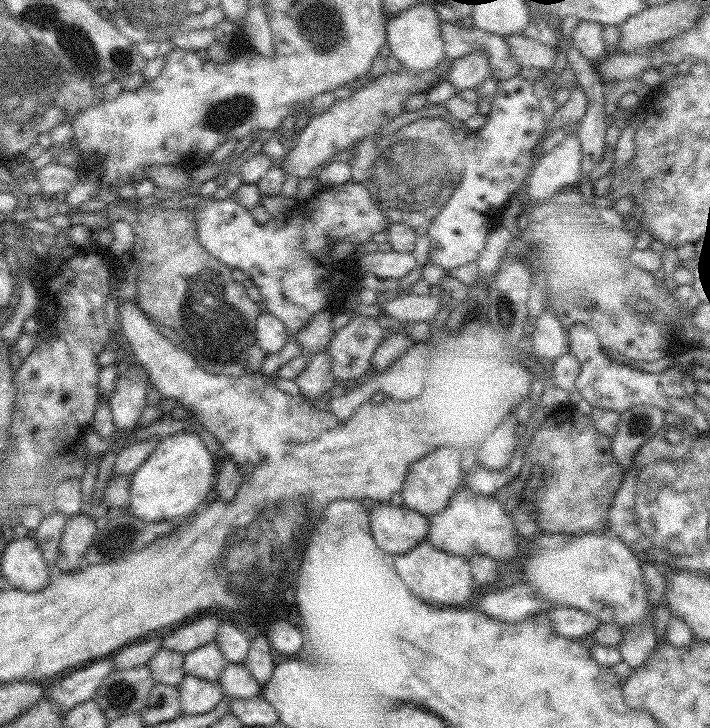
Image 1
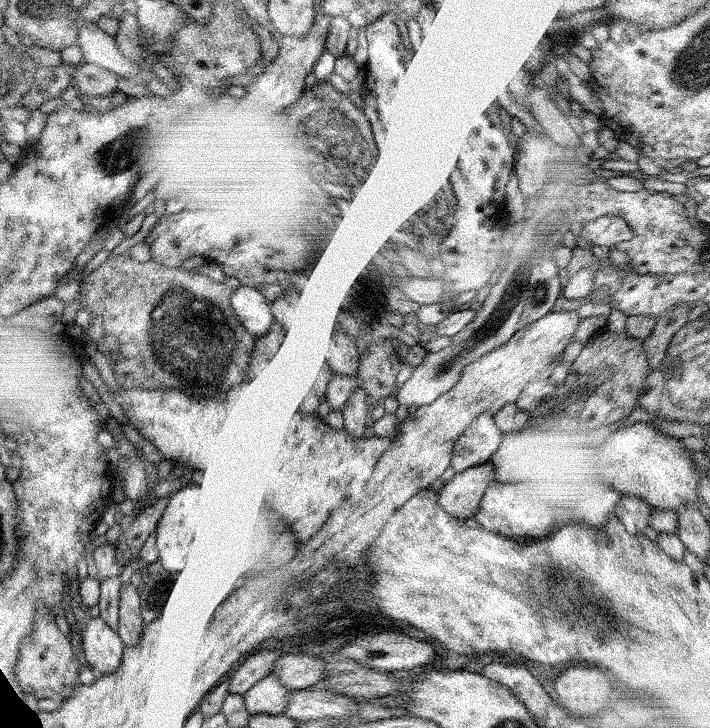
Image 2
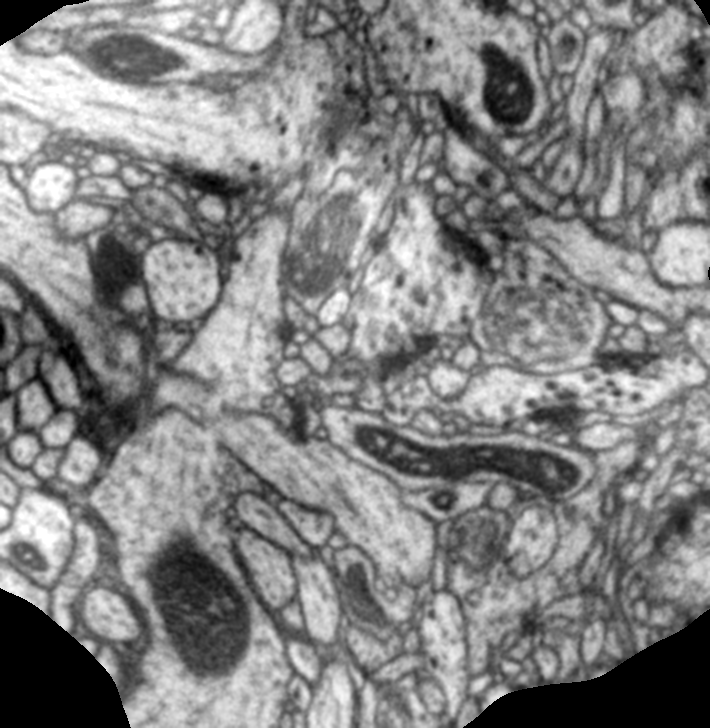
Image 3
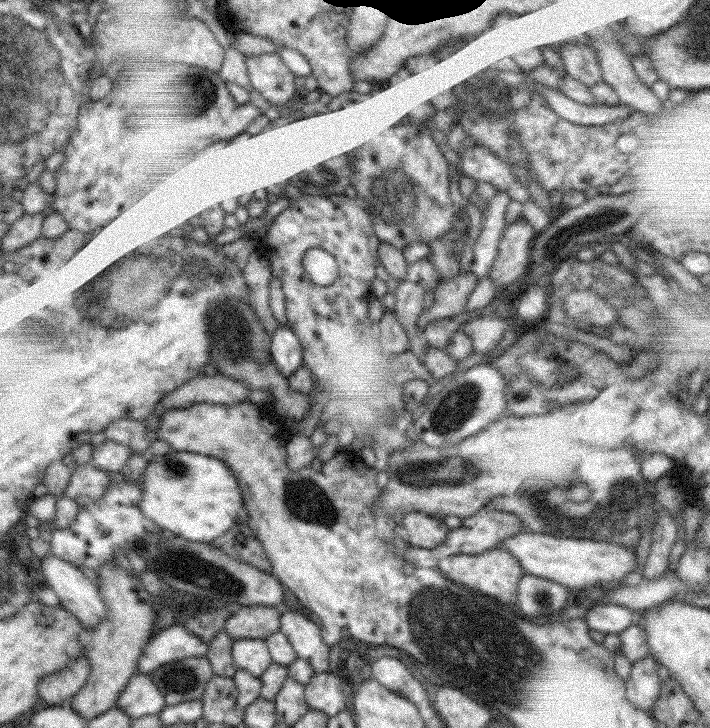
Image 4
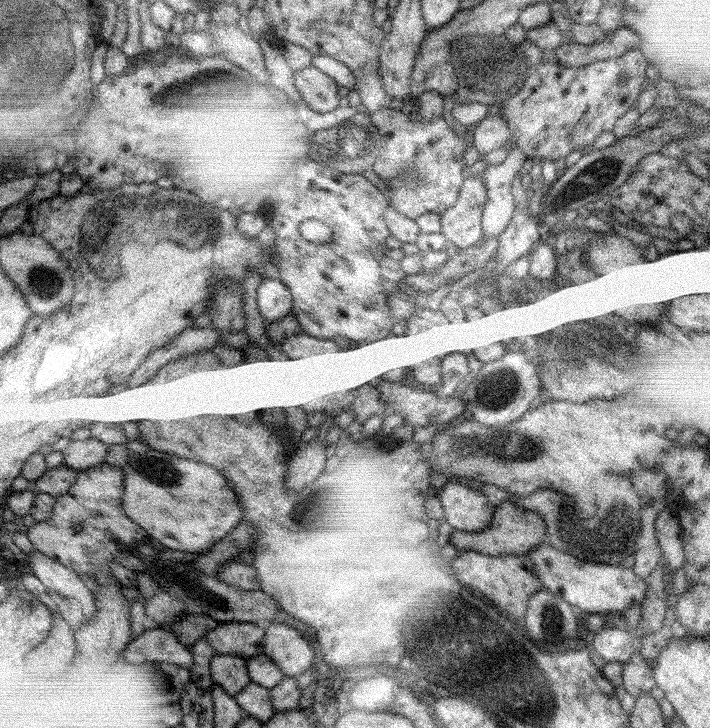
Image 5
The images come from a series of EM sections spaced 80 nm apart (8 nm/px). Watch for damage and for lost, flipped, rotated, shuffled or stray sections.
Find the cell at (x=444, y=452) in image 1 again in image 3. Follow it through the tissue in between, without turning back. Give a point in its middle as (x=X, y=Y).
(x=312, y=526)

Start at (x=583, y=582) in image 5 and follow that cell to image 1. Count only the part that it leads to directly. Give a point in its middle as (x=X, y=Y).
(x=472, y=526)

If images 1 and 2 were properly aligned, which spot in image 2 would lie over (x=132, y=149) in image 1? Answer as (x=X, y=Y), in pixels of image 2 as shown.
(x=43, y=230)

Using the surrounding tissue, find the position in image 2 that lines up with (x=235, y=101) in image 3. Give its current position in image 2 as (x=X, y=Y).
(x=31, y=459)

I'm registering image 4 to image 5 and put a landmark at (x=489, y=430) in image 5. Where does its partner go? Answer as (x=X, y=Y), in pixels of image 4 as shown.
(x=439, y=458)

